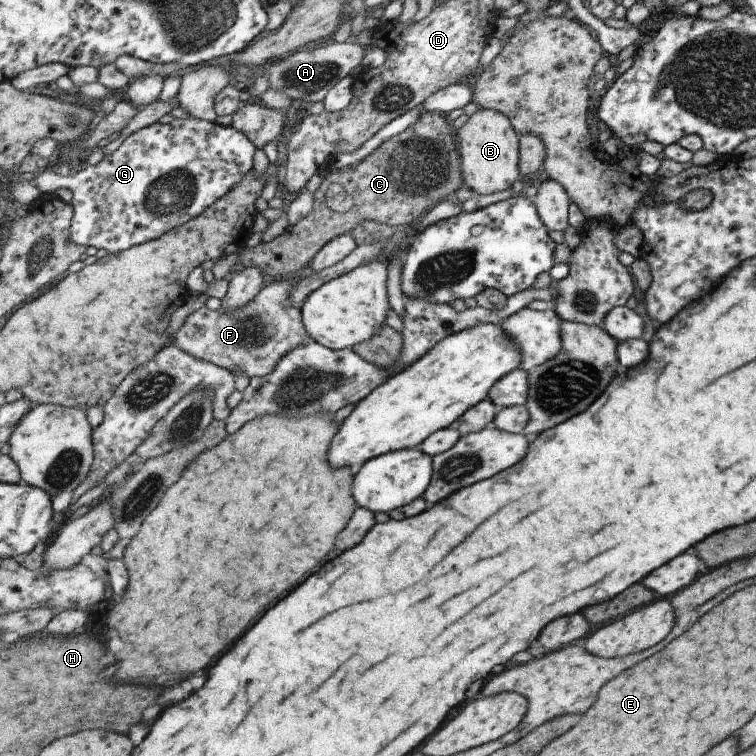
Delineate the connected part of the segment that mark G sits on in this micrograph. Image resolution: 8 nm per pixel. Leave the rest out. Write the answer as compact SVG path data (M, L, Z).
M195 117L188 119L173 119L170 123L162 124L161 122L151 123L150 125L135 131L129 135L121 144L121 146L102 159L96 166L88 166L75 174L68 176L61 176L55 171L55 167L49 168L38 174L35 178L34 185L40 190L40 192L55 192L57 188L68 188L72 192L72 204L74 205L74 216L71 225L71 240L78 245L94 246L97 249L103 248L109 254L118 255L120 252L126 251L135 245L140 245L150 240L157 240L160 236L163 236L166 232L173 230L174 228L181 227L185 223L189 223L191 219L205 212L212 204L218 202L225 195L229 195L230 191L233 191L239 183L243 182L253 170L253 164L255 164L255 152L257 147L254 141L252 141L244 132L237 130L232 125L222 126L215 121L206 121Z

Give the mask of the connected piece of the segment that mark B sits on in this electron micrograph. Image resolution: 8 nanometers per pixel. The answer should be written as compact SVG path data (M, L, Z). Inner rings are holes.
M480 107L461 128L455 130L462 153L462 171L465 186L477 194L491 194L511 188L515 180L523 179L520 171L521 135L512 120L497 109Z

